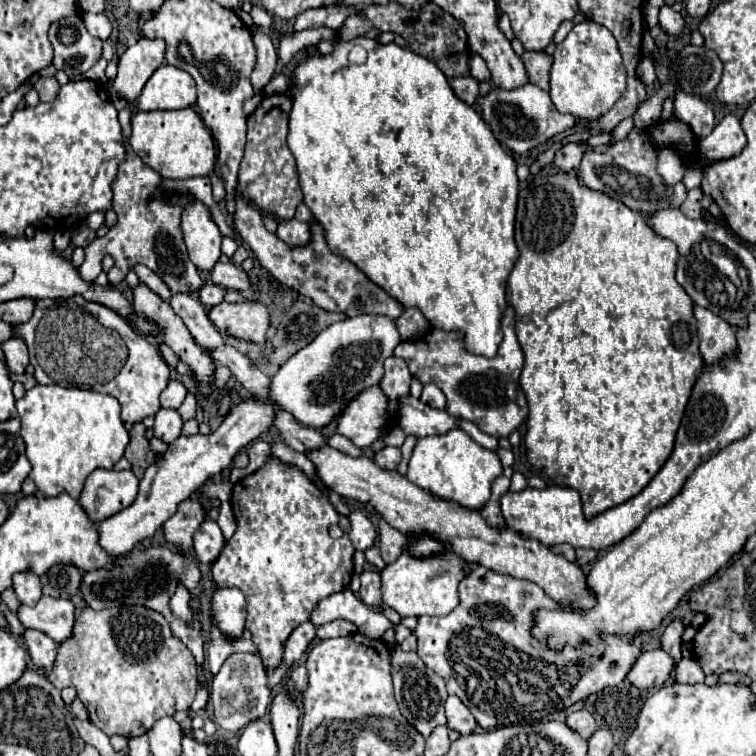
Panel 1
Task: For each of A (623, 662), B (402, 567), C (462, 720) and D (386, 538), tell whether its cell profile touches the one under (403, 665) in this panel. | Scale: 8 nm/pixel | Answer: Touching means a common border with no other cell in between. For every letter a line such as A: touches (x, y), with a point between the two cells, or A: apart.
A: touches (433, 671)
B: apart
C: touches (444, 710)
D: apart

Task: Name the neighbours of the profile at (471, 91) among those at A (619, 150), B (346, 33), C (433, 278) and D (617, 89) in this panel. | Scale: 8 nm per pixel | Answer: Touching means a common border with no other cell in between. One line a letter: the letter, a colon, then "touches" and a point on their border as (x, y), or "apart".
A: apart
B: touches (458, 76)
C: touches (458, 97)
D: apart

